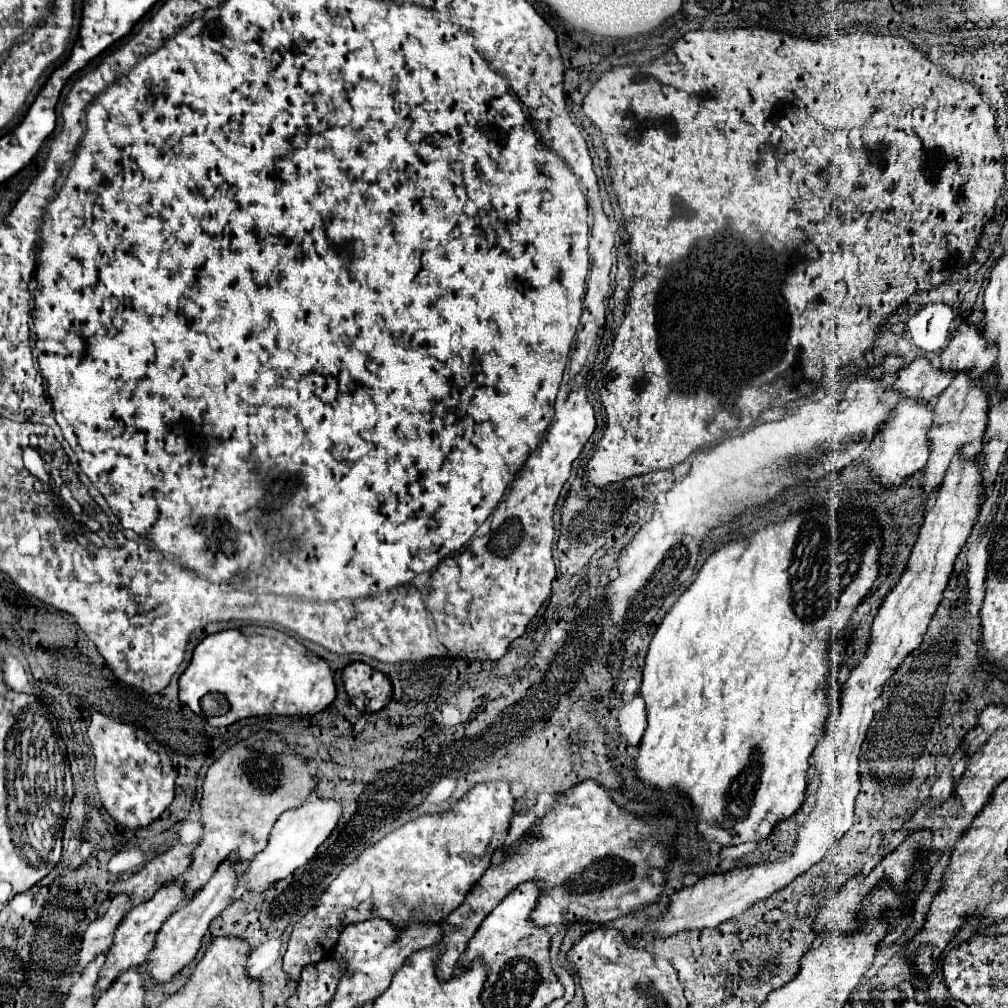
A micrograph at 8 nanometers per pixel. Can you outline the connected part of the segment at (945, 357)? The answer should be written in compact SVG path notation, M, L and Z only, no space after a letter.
M959 325L947 349L941 353L939 369L945 373L967 373L979 379L991 369L997 359L997 349L991 345L975 325Z

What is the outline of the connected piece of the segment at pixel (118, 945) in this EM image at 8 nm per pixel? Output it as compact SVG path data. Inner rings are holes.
M167 883L155 893L155 897L151 901L137 905L135 909L131 909L131 913L127 913L127 917L123 917L123 921L119 923L119 929L115 931L115 941L113 941L111 949L107 951L107 955L105 955L107 959L99 971L99 983L97 983L99 991L107 989L111 985L111 981L115 981L115 977L119 977L119 973L123 973L127 969L137 969L143 965L143 961L149 957L149 953L155 945L155 937L157 937L161 925L177 909L177 905L185 899L187 897L179 883Z

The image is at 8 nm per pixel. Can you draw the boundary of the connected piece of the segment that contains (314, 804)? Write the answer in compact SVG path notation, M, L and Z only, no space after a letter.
M317 797L309 799L297 809L285 811L277 819L275 827L271 829L267 847L249 865L241 869L237 887L241 887L243 891L251 891L251 893L263 893L269 885L291 875L297 867L305 865L313 857L313 849L317 849L323 841L328 839L337 825L339 815L341 815L341 805L337 801L317 799Z

